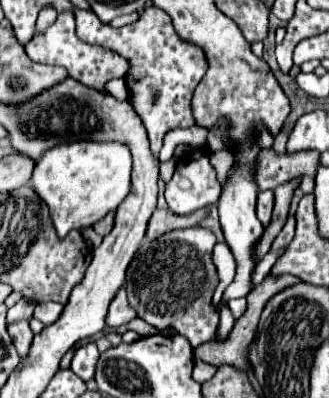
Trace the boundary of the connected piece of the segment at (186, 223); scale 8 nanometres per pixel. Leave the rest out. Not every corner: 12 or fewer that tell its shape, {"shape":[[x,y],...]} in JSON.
{"shape":[[211,206],[189,216],[175,216],[171,210],[155,210],[147,238],[155,240],[177,228],[199,226]]}

